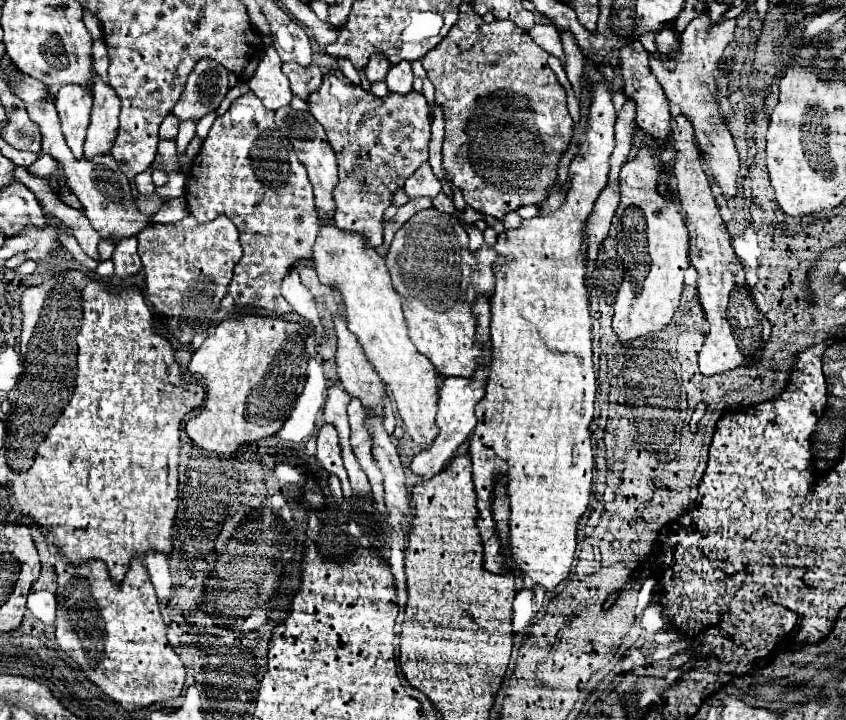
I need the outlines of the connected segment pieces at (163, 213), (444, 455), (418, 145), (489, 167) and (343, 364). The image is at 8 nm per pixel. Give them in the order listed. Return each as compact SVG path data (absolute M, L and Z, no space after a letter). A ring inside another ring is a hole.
M164 201L160 211L154 213L150 219L156 221L156 223L176 223L180 219L184 219L188 215L188 209L186 209L186 201Z
M482 365L478 367L478 373L474 377L448 377L440 389L440 401L438 401L438 413L436 413L436 425L438 425L438 437L434 439L434 445L430 449L420 451L412 459L412 471L420 477L432 477L438 471L444 469L446 461L458 451L458 447L466 441L470 431L476 425L474 417L474 405L484 397L484 385L488 375L484 373Z
M340 71L324 75L318 91L308 97L308 111L324 127L338 161L338 185L334 187L334 223L344 231L366 235L370 247L382 245L384 211L420 163L428 159L430 109L424 93L388 93L384 99L354 85Z
M462 3L460 11L458 11L458 21L454 23L454 27L448 31L448 35L432 49L424 55L422 65L428 73L428 79L434 83L436 87L436 101L444 107L444 119L446 119L446 137L444 137L444 165L448 171L450 181L462 189L464 193L464 201L490 217L504 217L510 211L516 211L522 205L540 205L546 197L546 189L554 183L556 179L556 167L558 167L558 159L562 155L562 151L568 149L568 143L572 139L572 117L566 109L566 91L560 85L560 81L556 79L554 71L548 65L548 57L550 53L544 51L540 45L536 45L530 35L520 29L518 25L514 25L512 21L492 21L492 23L484 23L484 19L474 13L472 3Z
M334 315L332 319L338 335L336 363L342 387L346 393L350 393L350 397L358 397L366 409L374 409L378 415L382 415L380 399L384 395L384 383L362 353L356 335L348 331L342 315Z

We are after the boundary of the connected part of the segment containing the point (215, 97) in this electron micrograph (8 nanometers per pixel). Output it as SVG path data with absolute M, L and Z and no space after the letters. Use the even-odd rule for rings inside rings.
M202 59L194 65L186 89L174 107L174 115L184 119L200 119L220 105L228 93L228 71L218 61Z

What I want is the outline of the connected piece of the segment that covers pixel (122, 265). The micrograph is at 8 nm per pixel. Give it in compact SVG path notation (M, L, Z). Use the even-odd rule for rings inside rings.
M124 237L124 241L118 241L114 255L112 255L116 275L118 277L128 277L134 275L142 269L140 257L138 257L138 241L136 237Z

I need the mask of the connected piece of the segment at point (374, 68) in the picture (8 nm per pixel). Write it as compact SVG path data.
M376 53L374 57L370 57L370 61L366 65L366 77L370 83L386 79L388 69L390 69L390 61L386 61L386 57L382 57L382 53Z

